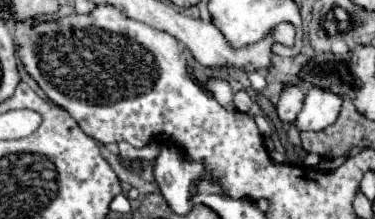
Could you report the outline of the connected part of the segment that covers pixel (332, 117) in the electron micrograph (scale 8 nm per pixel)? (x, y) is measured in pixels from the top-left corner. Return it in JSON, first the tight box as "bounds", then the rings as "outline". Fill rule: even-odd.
{"bounds":[296,88,342,132],"outline":[[[310,88],[310,92],[304,98],[302,112],[296,118],[296,128],[298,132],[302,130],[324,130],[326,126],[332,126],[340,114],[342,98],[320,90],[320,88]]]}

